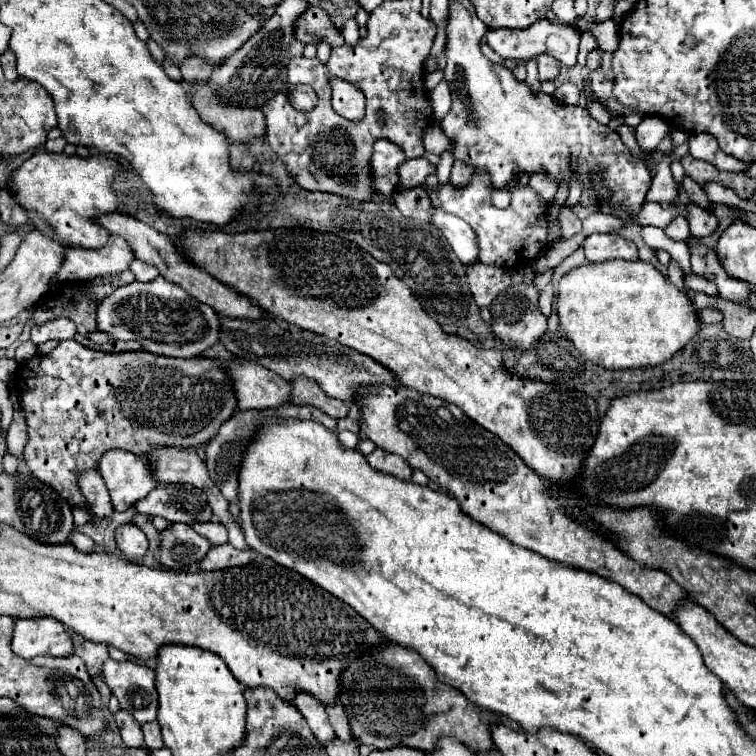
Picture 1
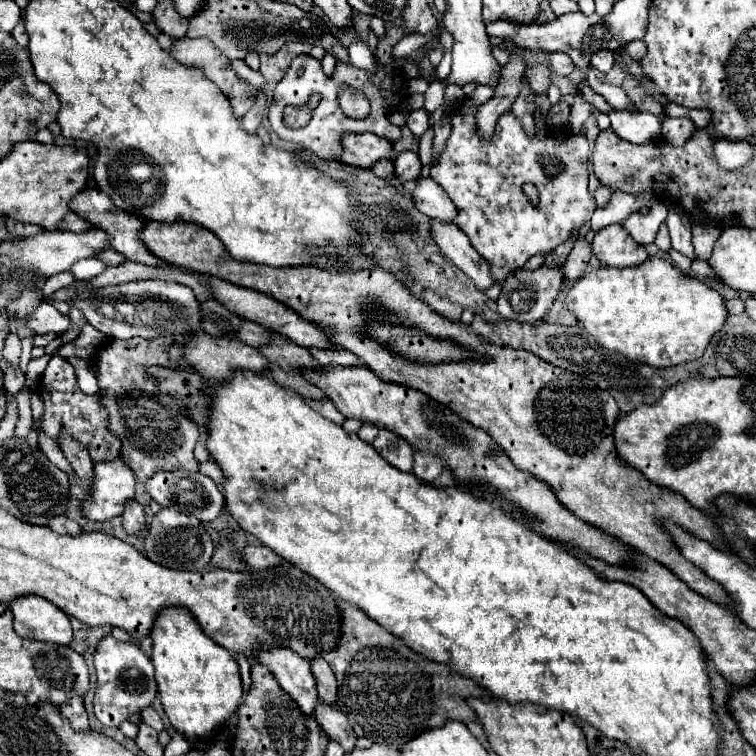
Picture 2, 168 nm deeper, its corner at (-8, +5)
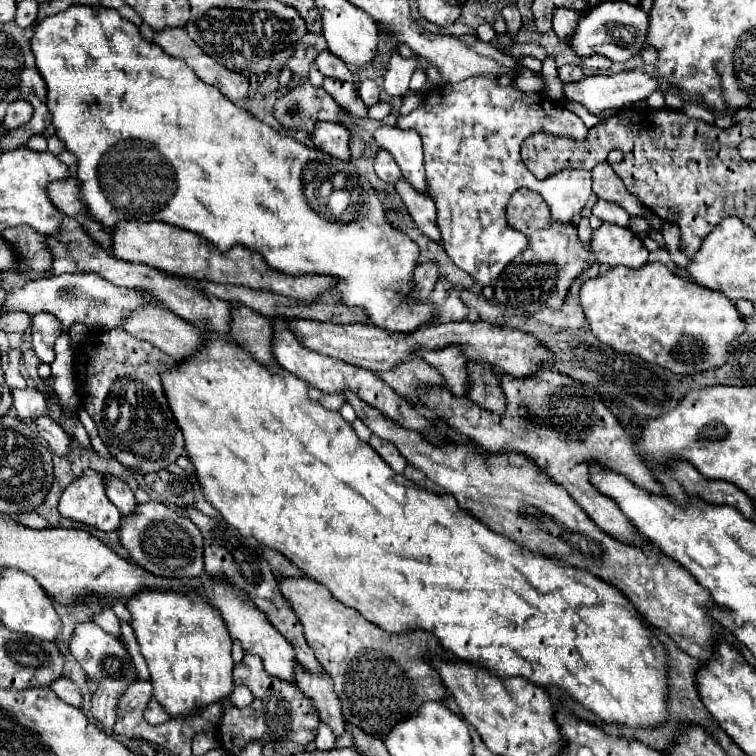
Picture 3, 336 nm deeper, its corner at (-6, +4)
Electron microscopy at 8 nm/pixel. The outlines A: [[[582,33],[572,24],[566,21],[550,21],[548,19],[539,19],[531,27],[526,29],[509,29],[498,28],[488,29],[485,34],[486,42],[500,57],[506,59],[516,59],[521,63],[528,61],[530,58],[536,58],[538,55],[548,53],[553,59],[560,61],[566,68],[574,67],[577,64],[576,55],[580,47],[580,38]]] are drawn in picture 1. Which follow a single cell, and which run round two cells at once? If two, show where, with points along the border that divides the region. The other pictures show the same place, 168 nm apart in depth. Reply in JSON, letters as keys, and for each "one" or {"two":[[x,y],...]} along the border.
{"A":"one"}

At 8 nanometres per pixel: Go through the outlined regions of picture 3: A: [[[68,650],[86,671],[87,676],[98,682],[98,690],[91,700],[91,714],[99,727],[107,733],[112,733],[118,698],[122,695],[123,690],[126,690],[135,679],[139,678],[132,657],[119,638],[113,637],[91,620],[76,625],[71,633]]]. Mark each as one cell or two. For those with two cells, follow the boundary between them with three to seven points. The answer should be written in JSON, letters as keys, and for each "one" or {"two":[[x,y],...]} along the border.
{"A":"one"}

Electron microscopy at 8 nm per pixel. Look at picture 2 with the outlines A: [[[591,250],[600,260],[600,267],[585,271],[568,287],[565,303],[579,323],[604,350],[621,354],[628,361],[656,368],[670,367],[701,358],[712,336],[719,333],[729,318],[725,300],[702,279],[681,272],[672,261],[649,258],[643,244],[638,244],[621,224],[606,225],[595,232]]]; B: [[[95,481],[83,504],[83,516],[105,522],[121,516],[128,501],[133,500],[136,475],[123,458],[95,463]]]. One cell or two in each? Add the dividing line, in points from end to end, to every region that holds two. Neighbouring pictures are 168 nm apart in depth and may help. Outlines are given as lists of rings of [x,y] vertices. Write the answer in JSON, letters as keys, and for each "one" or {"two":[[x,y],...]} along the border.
{"A":{"two":[[648,256],[636,265],[625,267],[601,265]]},"B":"one"}

